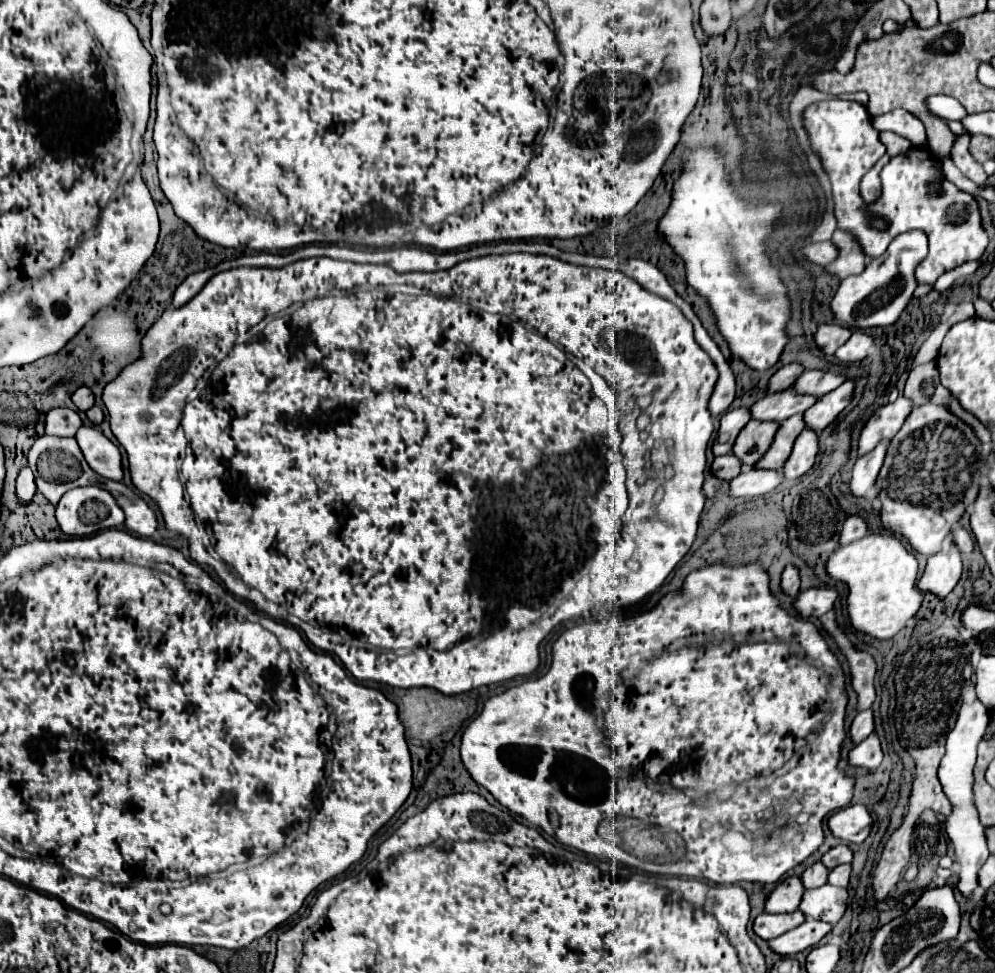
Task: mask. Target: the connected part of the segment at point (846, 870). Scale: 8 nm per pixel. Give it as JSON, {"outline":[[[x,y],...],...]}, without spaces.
{"outline":[[[838,865],[838,867],[834,867],[834,869],[830,871],[828,883],[848,887],[848,883],[850,883],[850,873],[852,873],[852,867],[850,867],[850,865]]]}

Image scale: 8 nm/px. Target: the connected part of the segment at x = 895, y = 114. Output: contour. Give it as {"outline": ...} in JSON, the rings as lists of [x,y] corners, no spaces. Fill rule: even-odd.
{"outline":[[[896,109],[892,113],[886,113],[882,117],[874,117],[872,119],[872,127],[876,131],[892,131],[898,133],[902,137],[906,137],[908,141],[912,141],[912,145],[922,145],[926,141],[926,133],[922,127],[922,121],[916,119],[914,115]]]}

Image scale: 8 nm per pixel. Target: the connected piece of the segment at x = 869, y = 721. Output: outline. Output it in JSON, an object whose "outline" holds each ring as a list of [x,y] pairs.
{"outline":[[[872,709],[860,711],[860,713],[856,715],[856,719],[852,721],[850,739],[852,739],[854,743],[860,743],[860,741],[864,741],[872,731],[874,731],[874,711],[872,711]]]}

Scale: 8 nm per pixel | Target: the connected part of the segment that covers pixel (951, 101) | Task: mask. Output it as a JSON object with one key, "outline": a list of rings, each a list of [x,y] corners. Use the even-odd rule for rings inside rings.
{"outline":[[[946,95],[930,96],[926,100],[926,105],[930,111],[941,118],[961,121],[967,112],[958,100]]]}

